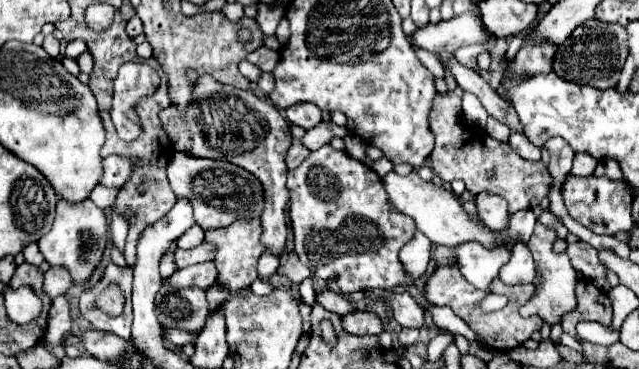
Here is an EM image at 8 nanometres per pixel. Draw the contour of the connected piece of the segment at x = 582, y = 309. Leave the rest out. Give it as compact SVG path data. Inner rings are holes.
M579 281L577 283L577 309L563 315L561 327L565 333L569 335L577 335L575 333L575 325L579 321L597 321L601 325L609 325L611 323L611 301L609 297L597 289L591 281Z

